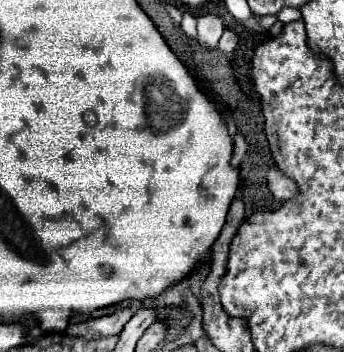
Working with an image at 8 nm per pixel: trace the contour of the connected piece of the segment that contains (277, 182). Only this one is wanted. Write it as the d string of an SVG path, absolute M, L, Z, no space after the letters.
M272 167L272 169L268 171L268 189L270 189L272 197L278 199L278 201L288 201L290 197L296 195L296 185L294 185L294 181L292 181L290 177L286 177L286 175L284 175L280 169L276 169L276 167Z

